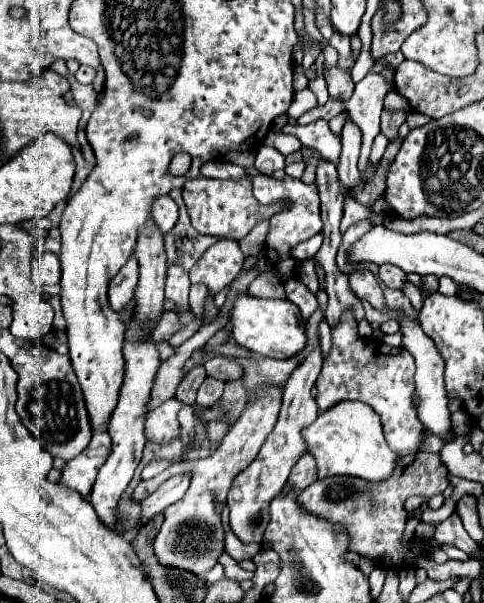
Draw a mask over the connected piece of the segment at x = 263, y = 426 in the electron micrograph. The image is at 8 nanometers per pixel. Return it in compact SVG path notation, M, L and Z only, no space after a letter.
M263 388L253 392L253 400L247 404L241 418L235 422L235 426L229 430L229 434L223 438L223 444L215 454L203 460L183 460L173 466L169 466L159 476L139 482L137 488L131 494L133 502L145 500L149 494L153 494L161 482L175 474L189 474L191 484L185 496L165 508L165 522L161 530L157 532L157 538L153 542L157 560L161 566L177 568L177 570L189 570L191 574L199 574L199 578L209 572L217 562L219 556L225 552L225 528L221 522L221 510L227 502L227 492L233 482L233 478L253 462L253 458L259 454L261 444L265 442L267 434L273 430L277 422L277 414L281 408L281 388Z

